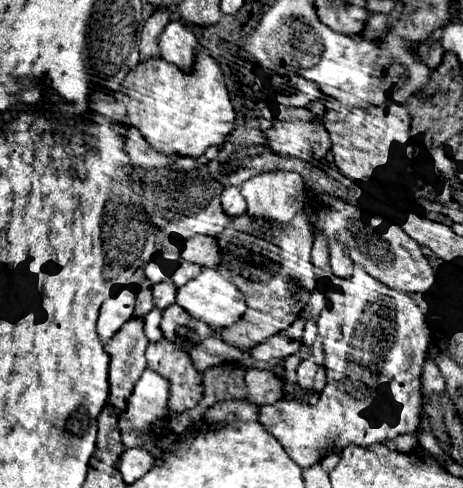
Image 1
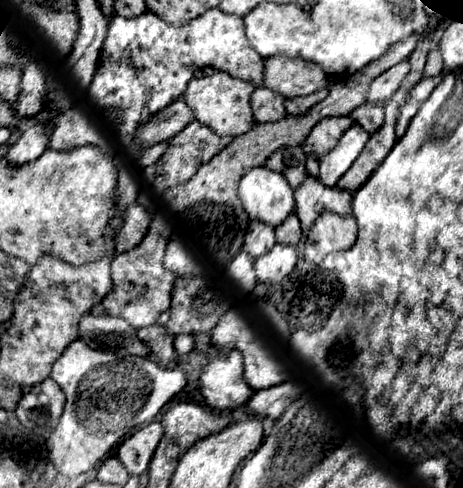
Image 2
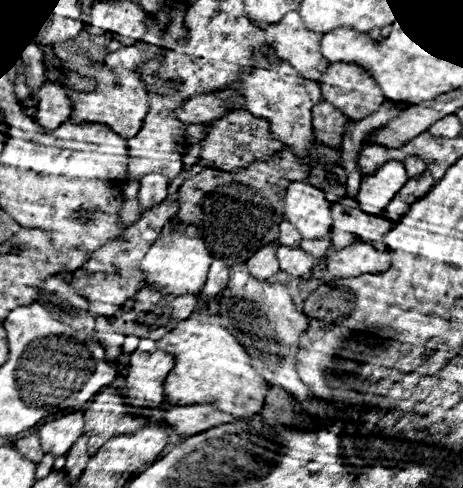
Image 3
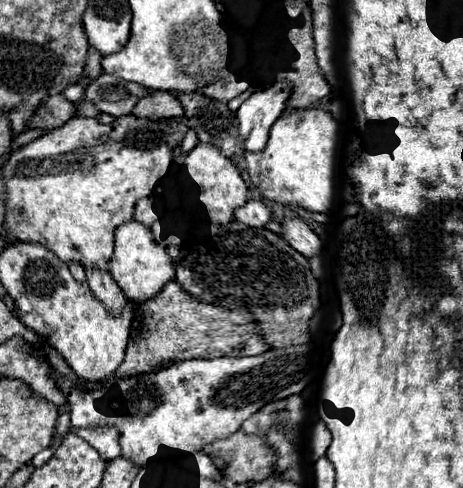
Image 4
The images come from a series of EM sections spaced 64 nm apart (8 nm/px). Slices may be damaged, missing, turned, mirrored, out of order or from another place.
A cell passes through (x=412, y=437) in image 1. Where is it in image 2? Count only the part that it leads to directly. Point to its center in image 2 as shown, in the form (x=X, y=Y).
(x=128, y=0)

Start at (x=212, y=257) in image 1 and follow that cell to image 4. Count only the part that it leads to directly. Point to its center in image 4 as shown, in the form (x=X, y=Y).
(x=301, y=237)

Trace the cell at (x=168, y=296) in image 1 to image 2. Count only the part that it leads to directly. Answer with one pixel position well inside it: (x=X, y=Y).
(x=291, y=230)

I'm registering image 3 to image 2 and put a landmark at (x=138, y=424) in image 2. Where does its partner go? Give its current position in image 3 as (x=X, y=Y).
(x=67, y=409)

